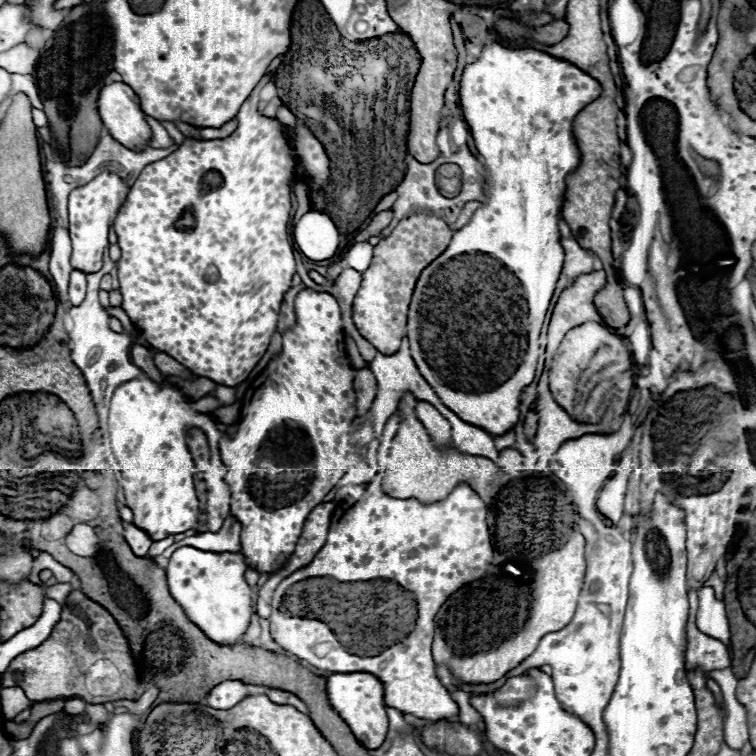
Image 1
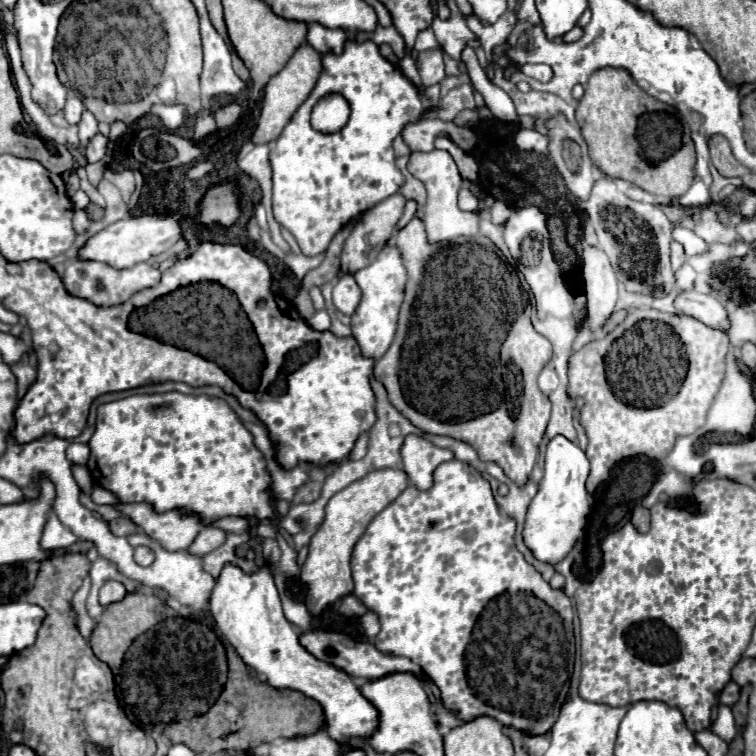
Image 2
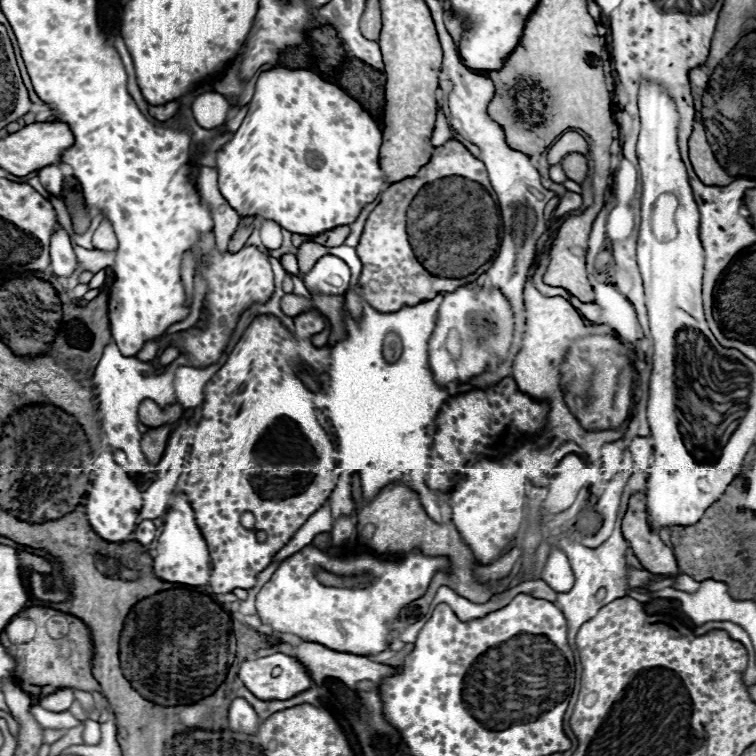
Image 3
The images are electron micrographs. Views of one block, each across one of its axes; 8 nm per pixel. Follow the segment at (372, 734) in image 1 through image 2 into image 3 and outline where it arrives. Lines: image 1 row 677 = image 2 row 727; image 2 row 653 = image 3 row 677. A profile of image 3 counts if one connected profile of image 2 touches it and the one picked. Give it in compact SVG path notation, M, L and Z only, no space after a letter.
M280 652L242 662L238 678L260 700L288 700L314 684L296 658Z

